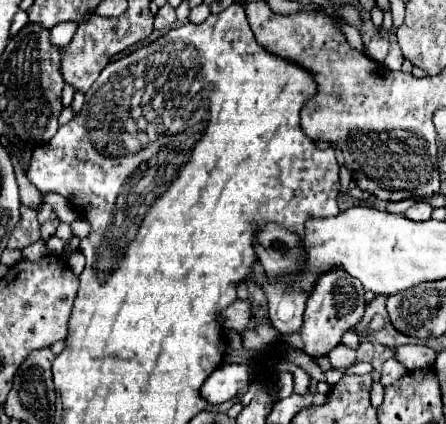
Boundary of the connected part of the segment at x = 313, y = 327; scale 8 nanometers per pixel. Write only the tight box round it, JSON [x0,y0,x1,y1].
[288,270,366,356]

